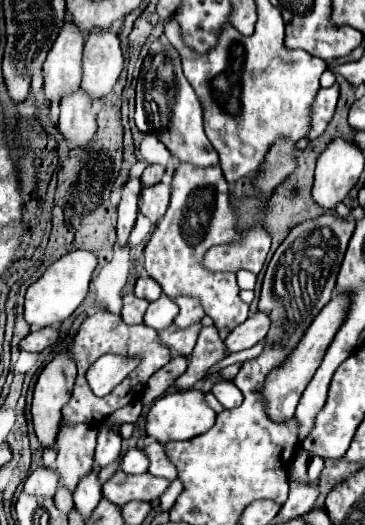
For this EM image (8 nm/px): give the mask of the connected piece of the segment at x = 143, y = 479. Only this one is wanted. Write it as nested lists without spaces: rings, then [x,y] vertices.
[[[118,470],[110,480],[102,484],[102,496],[116,506],[124,506],[132,500],[156,500],[168,486],[168,480],[160,480],[156,476],[152,478],[148,476],[148,472],[128,476]]]

